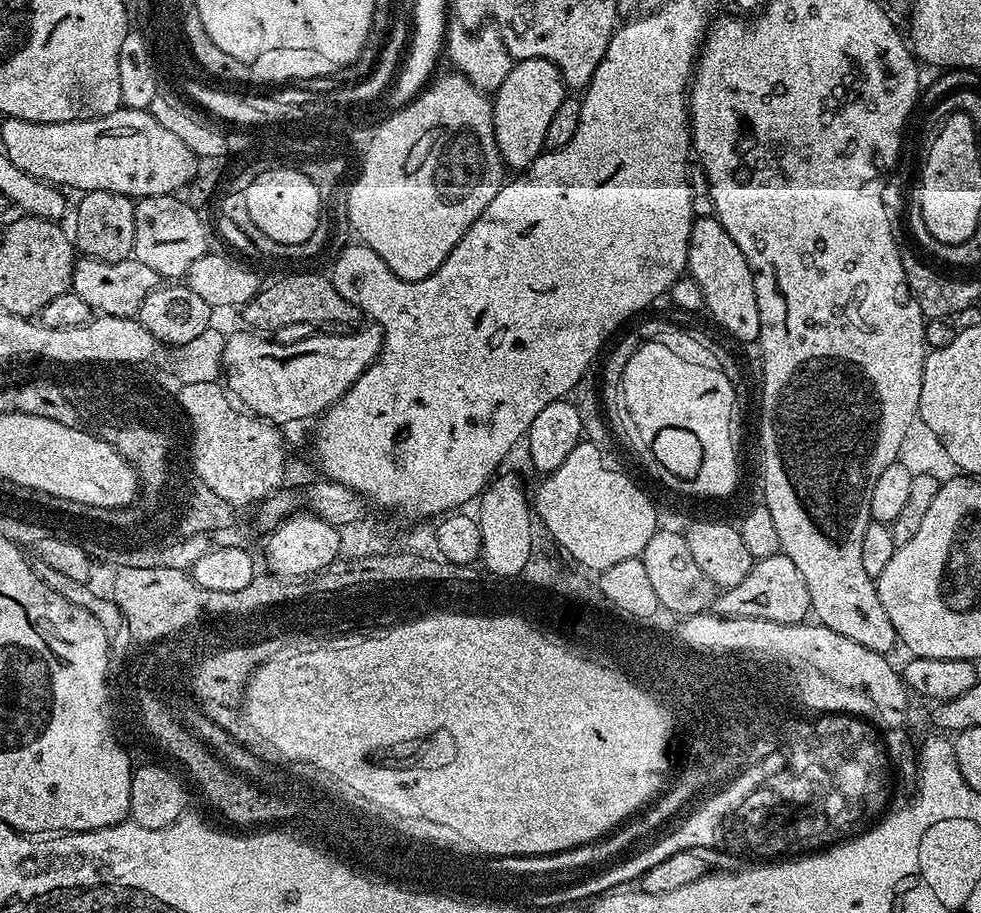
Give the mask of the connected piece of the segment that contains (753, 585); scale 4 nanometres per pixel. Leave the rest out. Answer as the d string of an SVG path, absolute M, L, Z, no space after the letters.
M783 554L755 561L750 574L746 574L738 586L723 589L714 601L715 615L729 618L741 616L779 624L805 623L809 619L811 607L810 594L802 574L798 574L798 566L794 566L794 562L790 562L790 558Z

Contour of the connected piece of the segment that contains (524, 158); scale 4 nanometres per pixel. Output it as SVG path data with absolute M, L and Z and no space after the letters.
M518 60L513 63L505 80L494 93L492 117L494 138L498 142L500 157L509 169L523 170L545 151L546 129L554 118L558 106L562 106L566 85L562 74L545 60Z

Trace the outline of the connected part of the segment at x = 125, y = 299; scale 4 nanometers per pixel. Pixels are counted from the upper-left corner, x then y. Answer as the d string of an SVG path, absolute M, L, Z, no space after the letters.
M81 255L72 271L70 290L78 294L78 298L82 298L82 302L86 302L86 306L90 306L93 313L126 318L135 317L140 311L142 302L146 302L146 296L155 288L161 287L161 284L161 276L150 270L146 262L138 262L135 258L106 262L96 260L93 256Z

